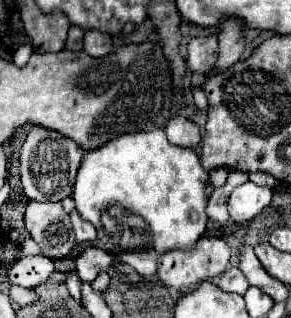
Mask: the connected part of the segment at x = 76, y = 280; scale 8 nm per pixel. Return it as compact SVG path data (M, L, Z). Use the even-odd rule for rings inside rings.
M66 273L66 285L68 285L68 291L72 293L74 299L81 302L81 289L82 289L82 279L78 277L78 273Z

